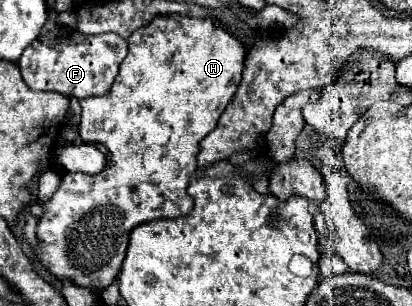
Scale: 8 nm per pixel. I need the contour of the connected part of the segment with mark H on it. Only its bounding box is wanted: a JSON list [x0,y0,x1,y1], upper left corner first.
[36,16,246,290]

